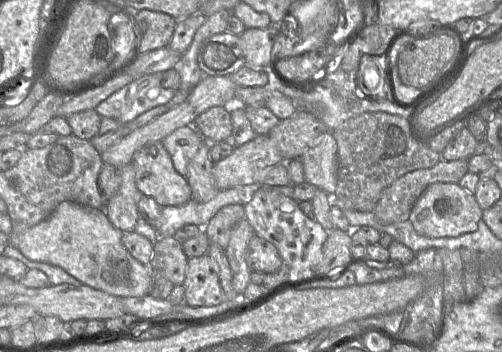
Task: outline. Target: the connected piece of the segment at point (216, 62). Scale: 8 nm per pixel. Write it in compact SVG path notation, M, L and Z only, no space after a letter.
M228 31L215 34L202 42L197 61L203 75L231 75L245 65L239 35Z

